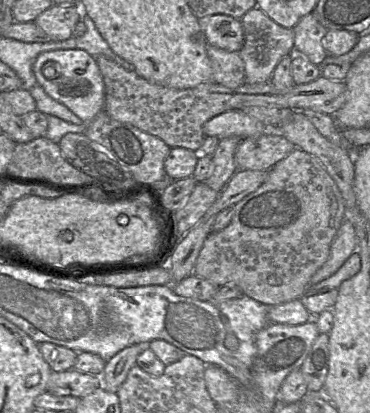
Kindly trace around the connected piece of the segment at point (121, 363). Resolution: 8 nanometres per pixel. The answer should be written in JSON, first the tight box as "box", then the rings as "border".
{"box":[100,343,148,393],"border":[[[148,343],[128,346],[106,361],[104,370],[100,375],[101,388],[108,392],[117,393],[128,372],[136,364],[138,355],[145,349],[148,349]]]}

